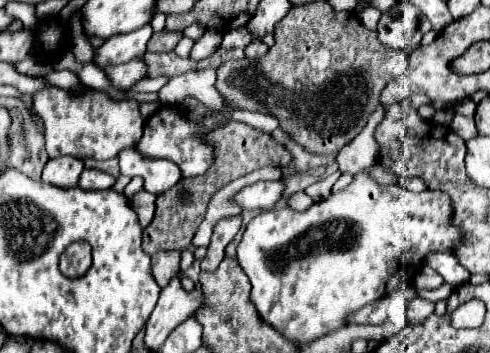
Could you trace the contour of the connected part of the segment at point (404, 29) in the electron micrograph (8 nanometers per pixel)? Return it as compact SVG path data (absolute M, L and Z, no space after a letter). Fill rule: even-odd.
M398 2L386 10L378 22L378 40L394 50L414 50L430 30L430 20L410 2Z

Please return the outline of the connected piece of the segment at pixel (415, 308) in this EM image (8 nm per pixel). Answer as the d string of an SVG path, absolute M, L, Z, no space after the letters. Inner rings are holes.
M417 296L408 304L406 310L407 320L410 324L420 324L420 322L424 322L426 316L434 313L434 309L434 303L428 300L422 300L422 298Z

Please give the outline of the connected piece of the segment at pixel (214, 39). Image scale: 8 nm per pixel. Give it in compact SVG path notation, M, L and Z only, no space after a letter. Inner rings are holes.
M206 30L204 36L194 42L194 46L190 50L190 58L198 62L198 60L204 60L204 58L212 56L220 48L220 42L222 42L222 34L220 32Z

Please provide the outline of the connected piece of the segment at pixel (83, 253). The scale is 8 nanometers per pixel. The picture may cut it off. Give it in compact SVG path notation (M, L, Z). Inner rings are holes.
M74 242L74 244L70 244L62 252L62 256L60 256L60 272L66 278L84 276L90 266L92 266L90 244L86 244L86 242Z

